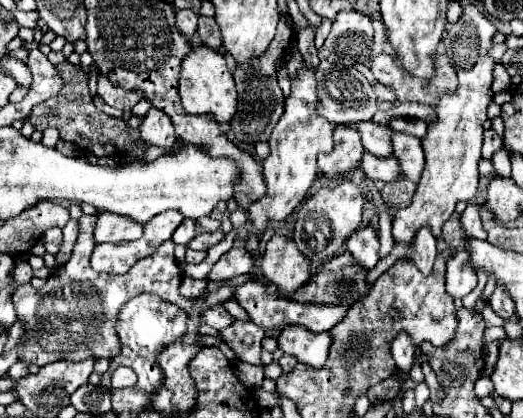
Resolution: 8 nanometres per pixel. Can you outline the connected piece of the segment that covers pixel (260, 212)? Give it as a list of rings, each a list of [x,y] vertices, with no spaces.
[[[303,65],[295,77],[291,77],[291,95],[285,99],[285,113],[277,121],[271,137],[269,137],[271,153],[263,161],[263,175],[267,183],[267,195],[249,207],[249,219],[257,229],[265,229],[267,221],[285,221],[287,215],[305,199],[311,183],[317,177],[317,155],[329,153],[333,149],[333,125],[327,119],[317,115],[317,81],[315,81],[315,67]]]

